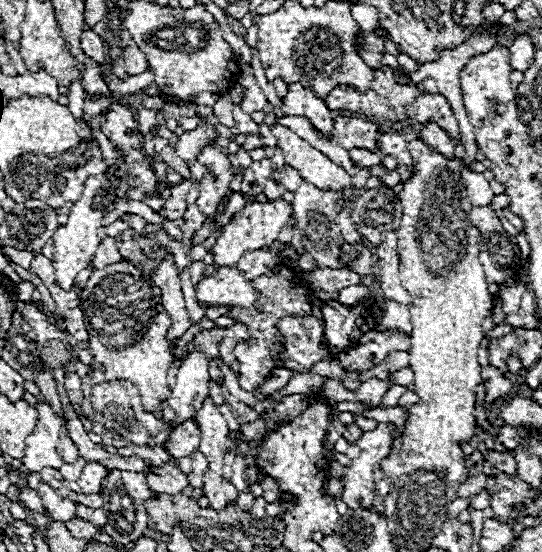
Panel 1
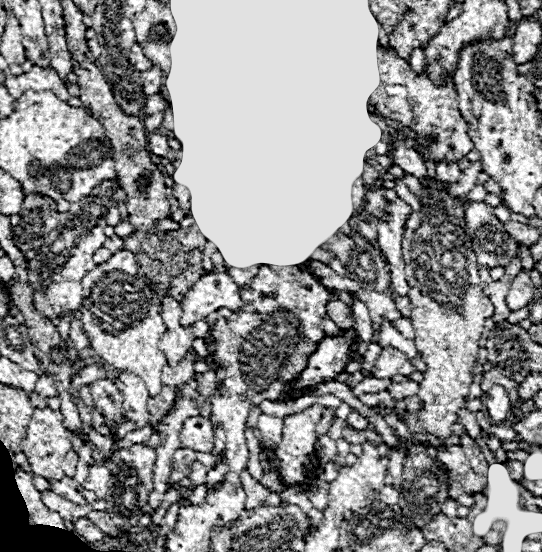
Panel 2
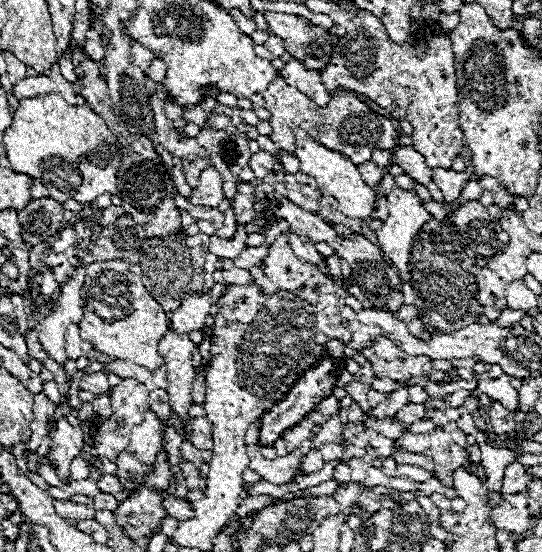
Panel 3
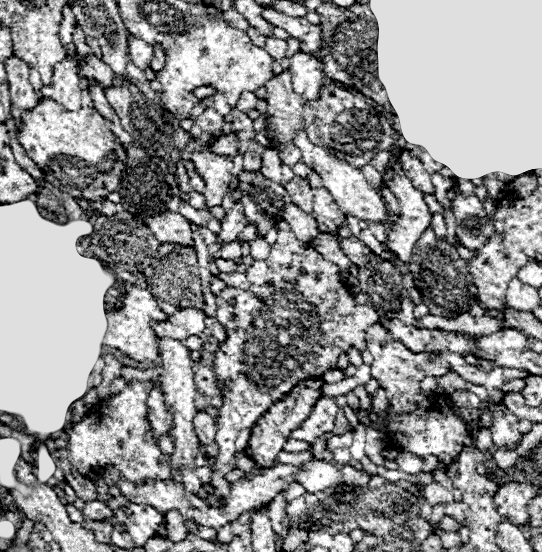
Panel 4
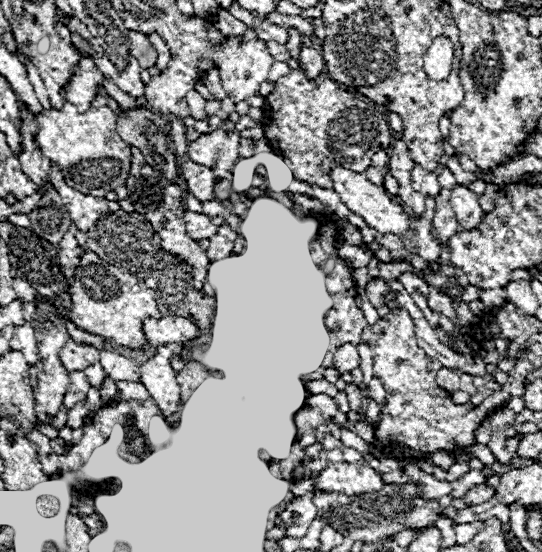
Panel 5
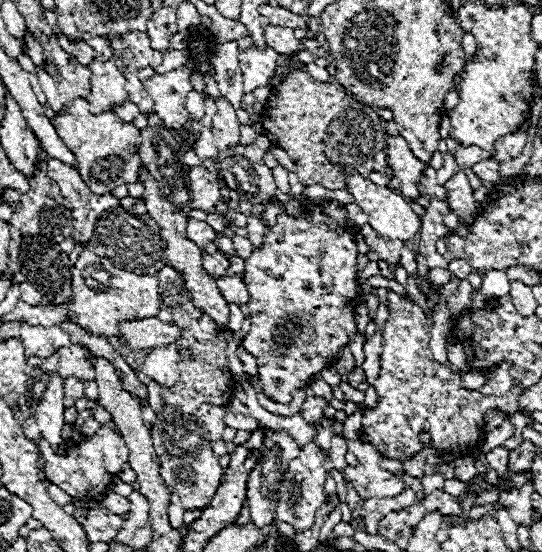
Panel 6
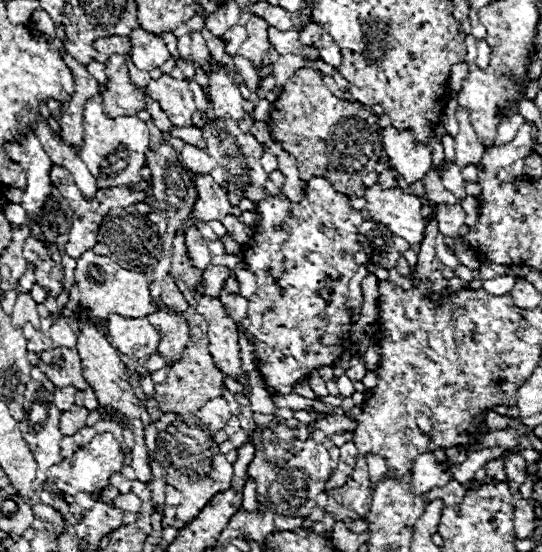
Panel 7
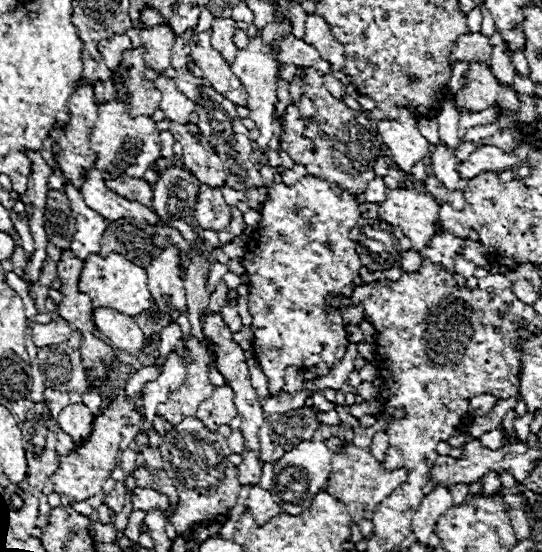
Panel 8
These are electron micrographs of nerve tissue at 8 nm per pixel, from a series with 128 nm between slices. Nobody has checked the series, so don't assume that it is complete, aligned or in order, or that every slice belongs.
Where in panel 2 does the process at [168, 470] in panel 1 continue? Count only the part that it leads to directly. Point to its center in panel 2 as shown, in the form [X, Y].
[181, 465]

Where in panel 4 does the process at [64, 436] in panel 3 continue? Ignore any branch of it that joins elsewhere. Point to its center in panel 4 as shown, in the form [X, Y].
[118, 434]

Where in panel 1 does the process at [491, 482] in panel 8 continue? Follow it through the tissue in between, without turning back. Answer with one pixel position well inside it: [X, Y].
[497, 387]

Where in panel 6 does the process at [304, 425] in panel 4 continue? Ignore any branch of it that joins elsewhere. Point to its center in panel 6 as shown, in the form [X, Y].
[313, 408]

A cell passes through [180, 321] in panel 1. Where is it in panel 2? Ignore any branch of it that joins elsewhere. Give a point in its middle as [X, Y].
[175, 344]

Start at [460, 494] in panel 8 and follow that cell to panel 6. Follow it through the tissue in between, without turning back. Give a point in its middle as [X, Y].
[438, 500]

